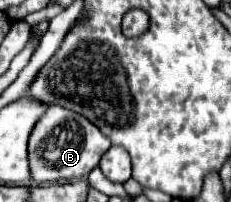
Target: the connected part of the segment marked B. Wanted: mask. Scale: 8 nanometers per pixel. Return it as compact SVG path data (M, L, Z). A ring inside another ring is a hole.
M50 106L38 120L28 142L30 172L36 182L56 182L86 178L98 166L102 154L110 148L110 140L84 116L64 110L64 106ZM64 132L64 136L62 136Z

